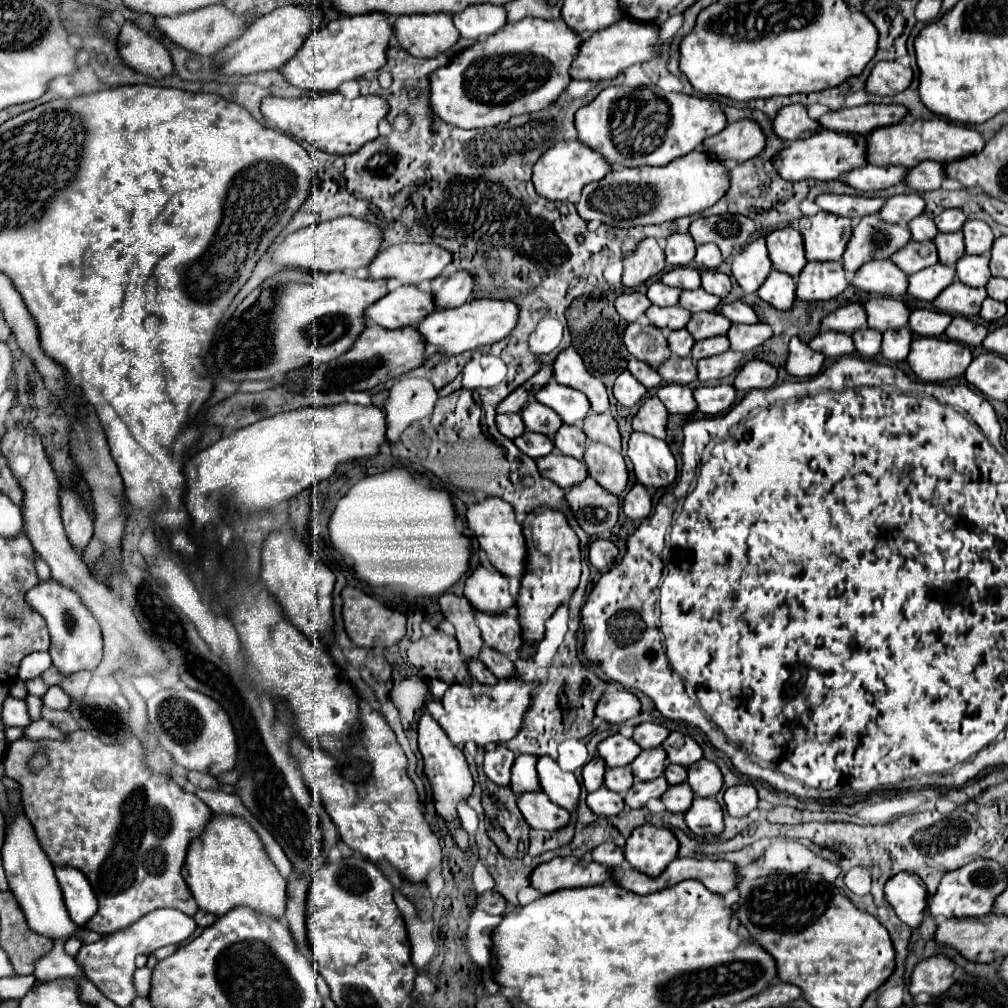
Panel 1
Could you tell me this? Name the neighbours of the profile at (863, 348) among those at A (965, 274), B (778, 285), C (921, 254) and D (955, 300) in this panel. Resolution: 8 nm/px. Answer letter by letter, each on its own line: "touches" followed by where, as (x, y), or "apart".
A: apart
B: apart
C: apart
D: apart

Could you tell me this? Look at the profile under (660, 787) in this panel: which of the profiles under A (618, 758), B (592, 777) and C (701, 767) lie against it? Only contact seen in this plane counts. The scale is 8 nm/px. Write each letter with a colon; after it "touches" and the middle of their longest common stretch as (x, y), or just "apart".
A: apart
B: apart
C: apart

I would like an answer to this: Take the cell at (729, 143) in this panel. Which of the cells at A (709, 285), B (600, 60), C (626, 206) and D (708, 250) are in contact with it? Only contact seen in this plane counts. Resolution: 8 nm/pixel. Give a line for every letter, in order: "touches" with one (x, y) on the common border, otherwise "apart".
A: apart
B: apart
C: touches (713, 154)
D: apart

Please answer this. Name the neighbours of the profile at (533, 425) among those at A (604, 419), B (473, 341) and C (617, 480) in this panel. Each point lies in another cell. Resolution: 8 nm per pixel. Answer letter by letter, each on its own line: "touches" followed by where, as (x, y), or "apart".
A: apart
B: apart
C: apart

